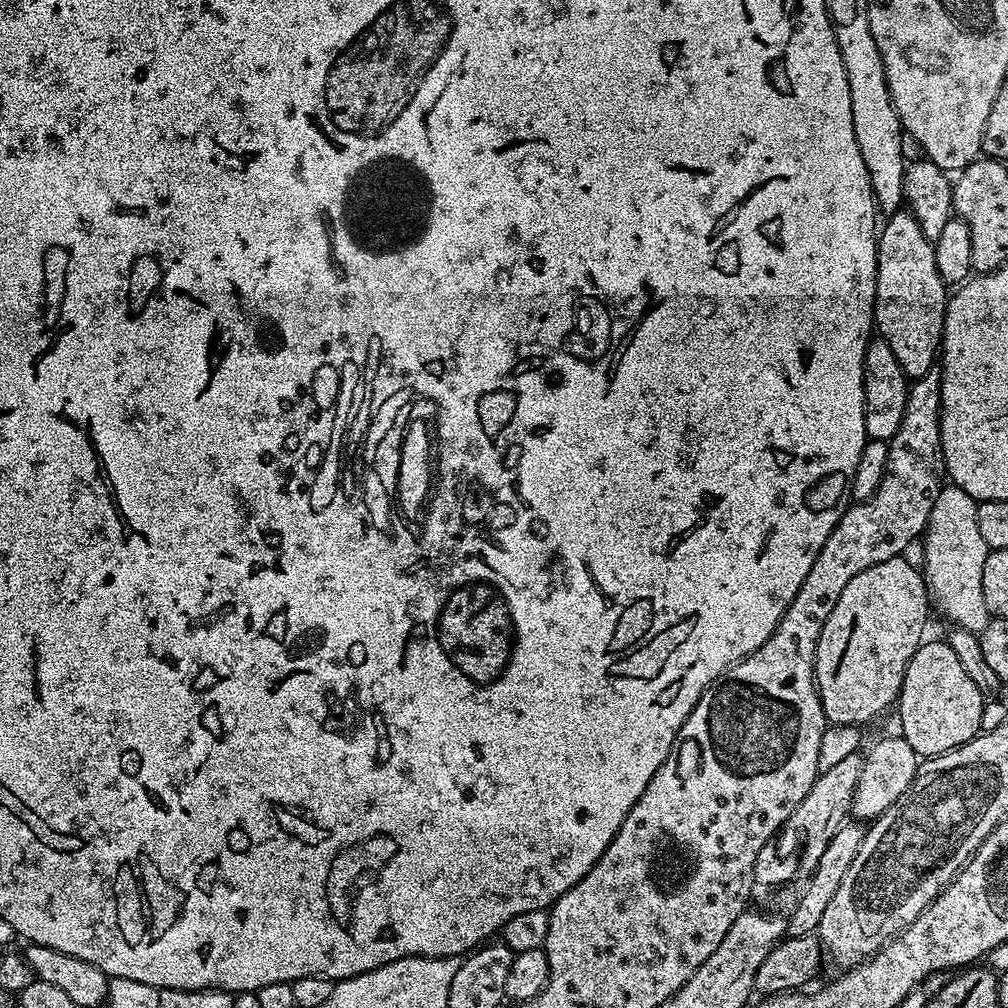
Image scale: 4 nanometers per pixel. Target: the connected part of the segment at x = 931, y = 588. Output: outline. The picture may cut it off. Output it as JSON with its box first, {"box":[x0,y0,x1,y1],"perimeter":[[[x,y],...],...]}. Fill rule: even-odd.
{"box":[922,482,989,633],"perimeter":[[[948,482],[930,510],[928,527],[922,533],[924,564],[922,575],[931,599],[949,616],[951,623],[974,633],[983,632],[989,622],[986,598],[982,598],[982,565],[989,554],[988,543],[978,526],[977,501],[966,490]]]}

